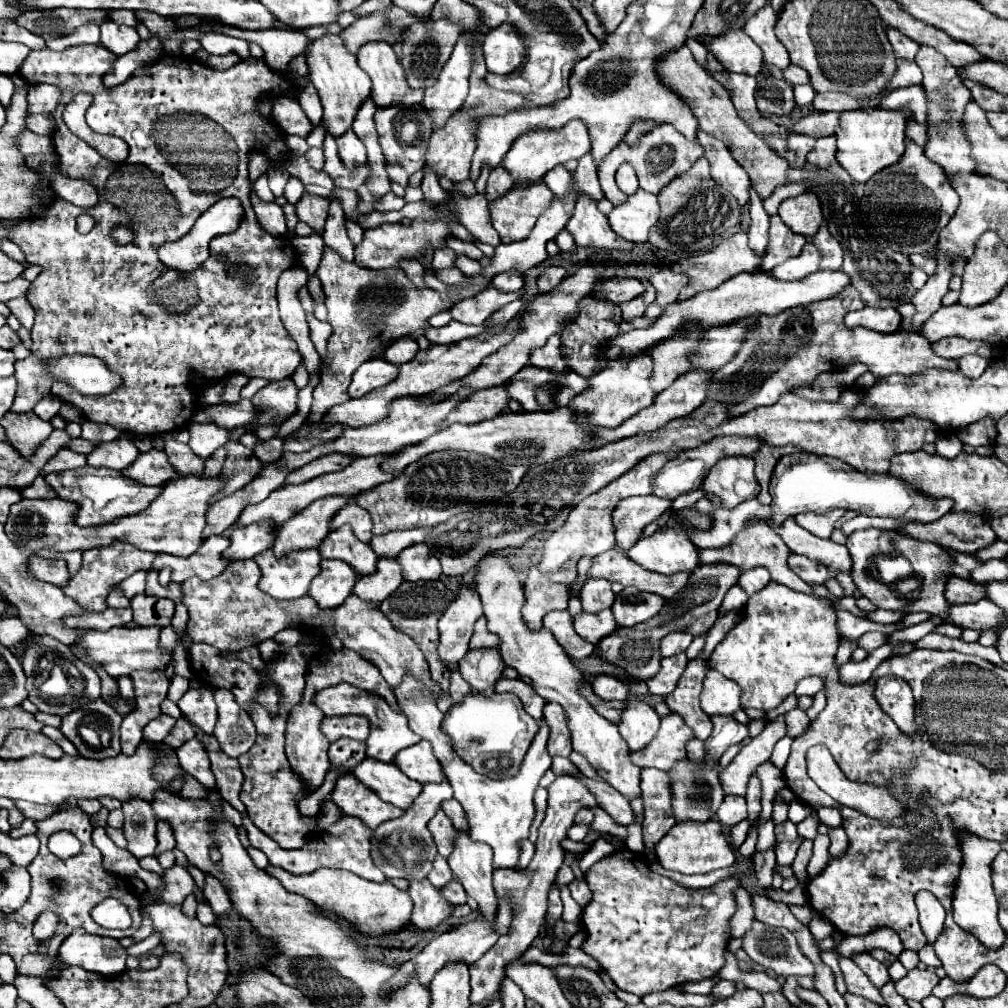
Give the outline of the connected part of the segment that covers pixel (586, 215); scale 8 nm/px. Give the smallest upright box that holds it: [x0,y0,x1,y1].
[567,195,635,251]

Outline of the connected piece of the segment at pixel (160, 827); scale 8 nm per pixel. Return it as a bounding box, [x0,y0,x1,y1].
[155,823,175,857]

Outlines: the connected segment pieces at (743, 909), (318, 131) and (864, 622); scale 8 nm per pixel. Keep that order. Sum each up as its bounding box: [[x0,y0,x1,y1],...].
[[729,887,753,937],[306,125,326,147],[837,609,899,641]]

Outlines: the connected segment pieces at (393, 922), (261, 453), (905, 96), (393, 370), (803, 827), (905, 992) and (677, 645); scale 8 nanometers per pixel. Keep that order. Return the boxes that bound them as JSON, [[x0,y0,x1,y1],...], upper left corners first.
[[265,865,413,937],[255,437,283,463],[881,85,927,125],[349,357,399,397],[797,811,819,839],[895,969,939,1001],[661,633,693,657]]

